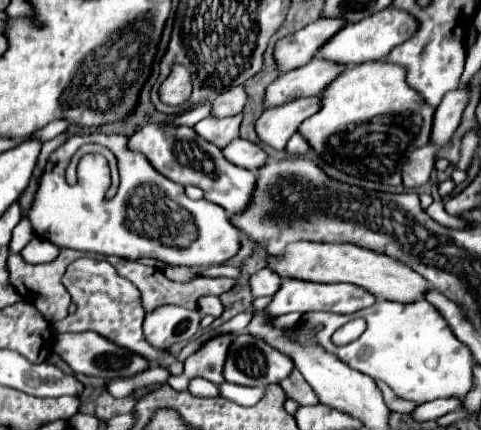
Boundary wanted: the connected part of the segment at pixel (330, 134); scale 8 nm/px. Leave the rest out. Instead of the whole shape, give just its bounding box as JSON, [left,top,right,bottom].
[299,62,435,186]

